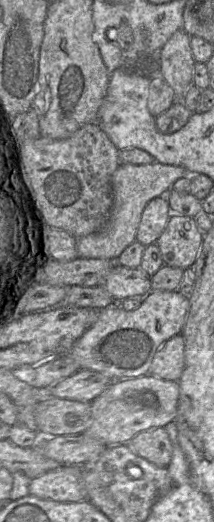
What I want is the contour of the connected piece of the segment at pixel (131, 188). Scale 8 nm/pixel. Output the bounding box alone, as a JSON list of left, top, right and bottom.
[76,164,188,261]

